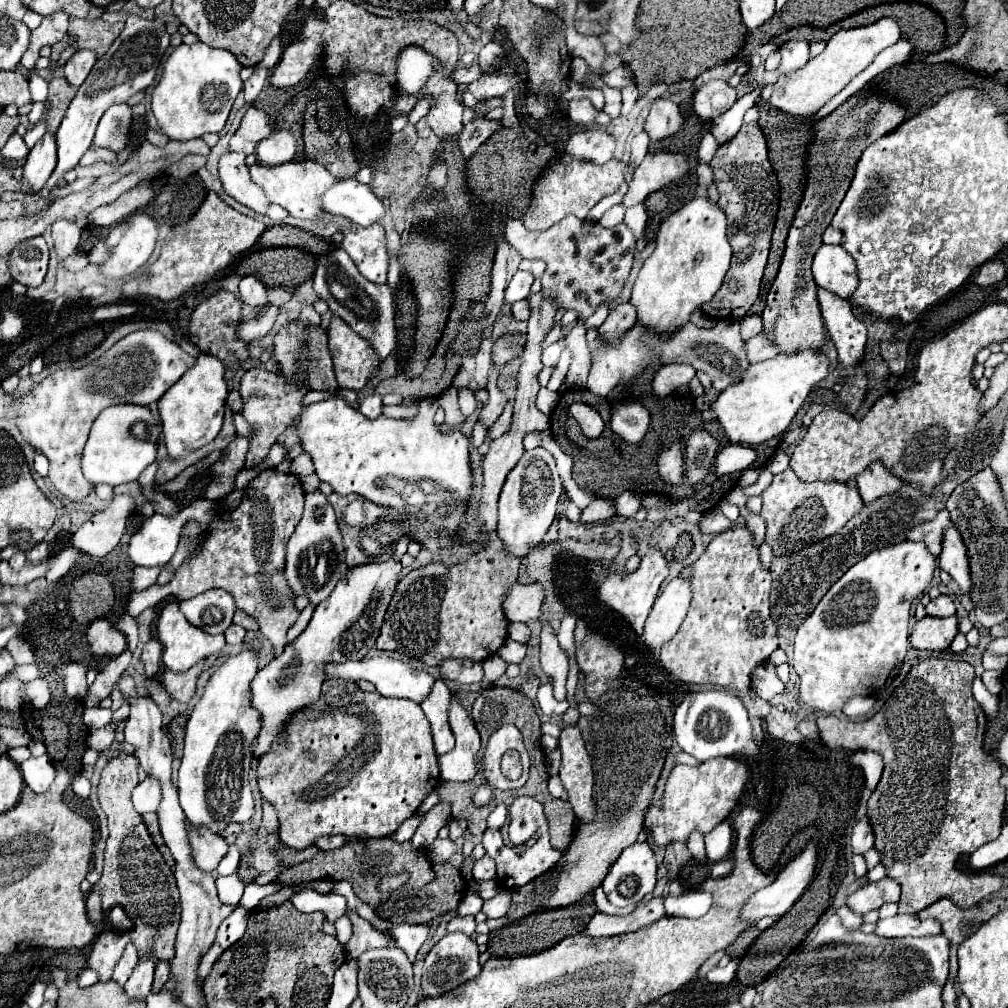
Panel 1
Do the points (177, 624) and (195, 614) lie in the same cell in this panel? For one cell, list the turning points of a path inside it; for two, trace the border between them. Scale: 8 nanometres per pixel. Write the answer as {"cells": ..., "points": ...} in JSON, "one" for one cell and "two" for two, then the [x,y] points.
{"cells":"two","points":[[179,602],[180,610],[190,624],[201,628],[208,634],[218,635],[224,633]]}

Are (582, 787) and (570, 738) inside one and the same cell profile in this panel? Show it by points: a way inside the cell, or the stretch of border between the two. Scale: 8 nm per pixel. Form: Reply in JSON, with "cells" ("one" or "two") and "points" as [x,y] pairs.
{"cells":"one","points":[[577,778]]}

